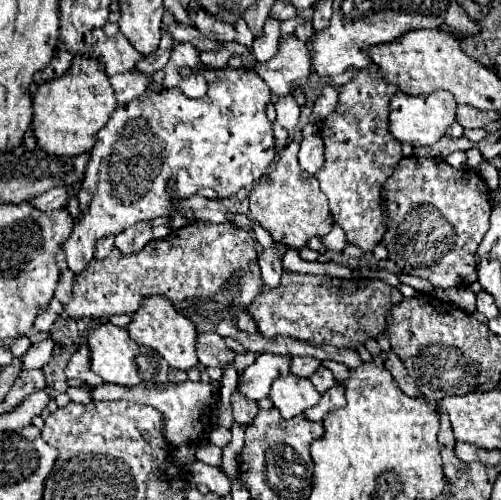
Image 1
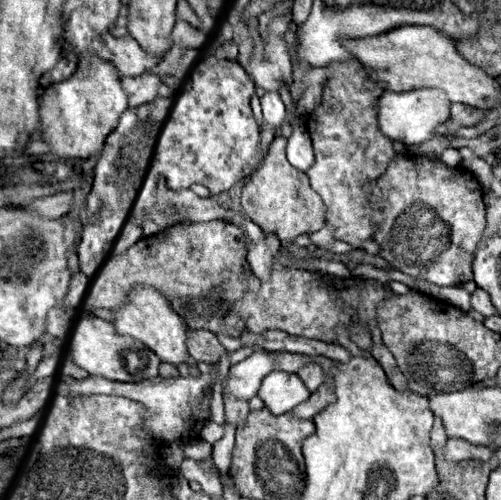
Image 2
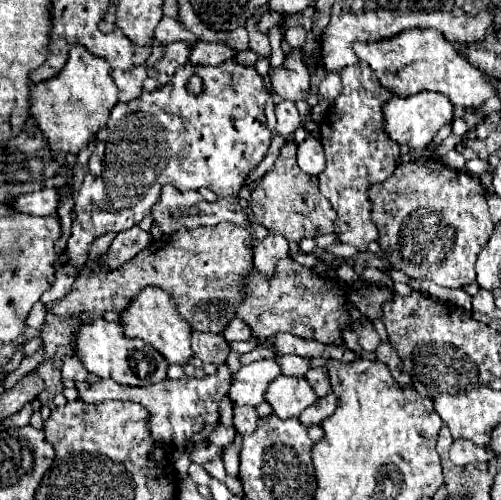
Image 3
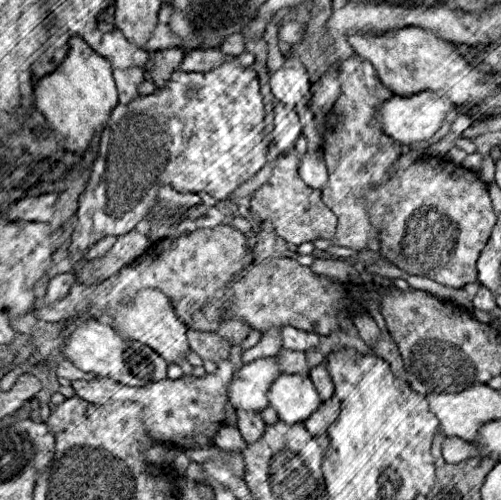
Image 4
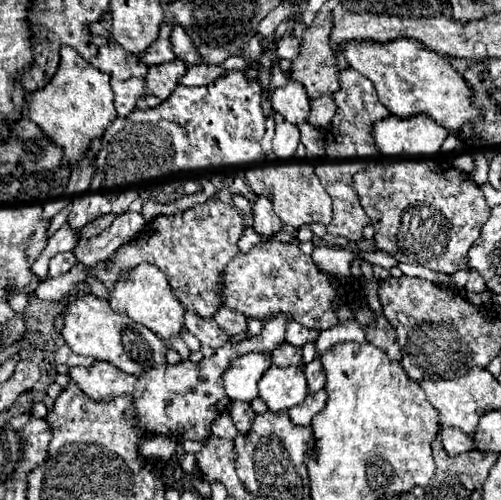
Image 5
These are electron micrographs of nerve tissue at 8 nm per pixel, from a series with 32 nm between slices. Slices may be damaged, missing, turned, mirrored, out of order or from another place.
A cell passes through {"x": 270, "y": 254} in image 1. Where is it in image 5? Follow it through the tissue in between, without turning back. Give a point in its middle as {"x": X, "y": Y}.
{"x": 266, "y": 220}

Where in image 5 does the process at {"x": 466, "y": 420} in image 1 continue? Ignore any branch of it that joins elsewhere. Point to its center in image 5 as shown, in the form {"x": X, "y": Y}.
{"x": 462, "y": 403}

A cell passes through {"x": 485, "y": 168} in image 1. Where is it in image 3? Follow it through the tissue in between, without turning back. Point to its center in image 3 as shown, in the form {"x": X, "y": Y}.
{"x": 477, "y": 168}

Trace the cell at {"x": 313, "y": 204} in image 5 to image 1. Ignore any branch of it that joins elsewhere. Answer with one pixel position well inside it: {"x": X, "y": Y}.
{"x": 288, "y": 203}

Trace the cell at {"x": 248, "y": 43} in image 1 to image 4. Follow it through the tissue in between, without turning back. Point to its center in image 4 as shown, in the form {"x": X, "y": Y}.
{"x": 233, "y": 46}

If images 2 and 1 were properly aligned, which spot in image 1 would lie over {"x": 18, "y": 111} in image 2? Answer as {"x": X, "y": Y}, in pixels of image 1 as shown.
{"x": 11, "y": 108}

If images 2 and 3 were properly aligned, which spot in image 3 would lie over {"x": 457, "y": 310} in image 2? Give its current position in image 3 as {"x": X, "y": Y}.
{"x": 461, "y": 312}

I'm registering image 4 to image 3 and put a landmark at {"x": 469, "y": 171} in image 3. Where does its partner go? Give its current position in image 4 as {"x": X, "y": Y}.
{"x": 471, "y": 165}

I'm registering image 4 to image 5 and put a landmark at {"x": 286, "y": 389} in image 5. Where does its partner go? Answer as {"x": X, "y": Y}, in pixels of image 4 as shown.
{"x": 295, "y": 399}

